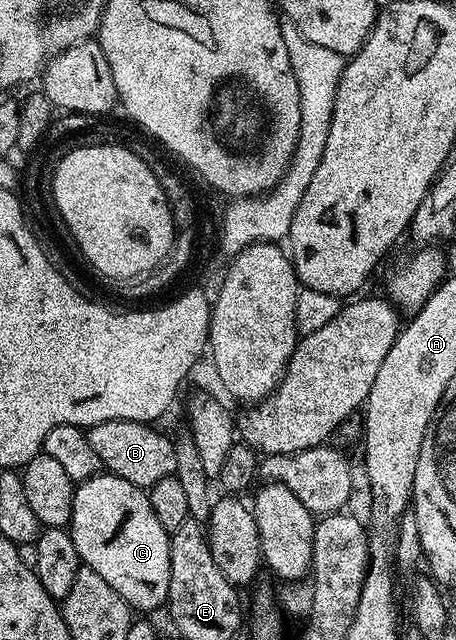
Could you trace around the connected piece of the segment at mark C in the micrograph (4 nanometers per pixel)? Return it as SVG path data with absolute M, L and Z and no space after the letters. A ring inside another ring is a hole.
M97 473L92 479L81 482L74 491L74 506L70 516L69 531L76 543L79 562L85 568L101 575L116 595L123 597L131 610L158 609L167 604L170 586L170 534L160 527L156 511L152 511L150 494L147 490L120 479L114 473Z

